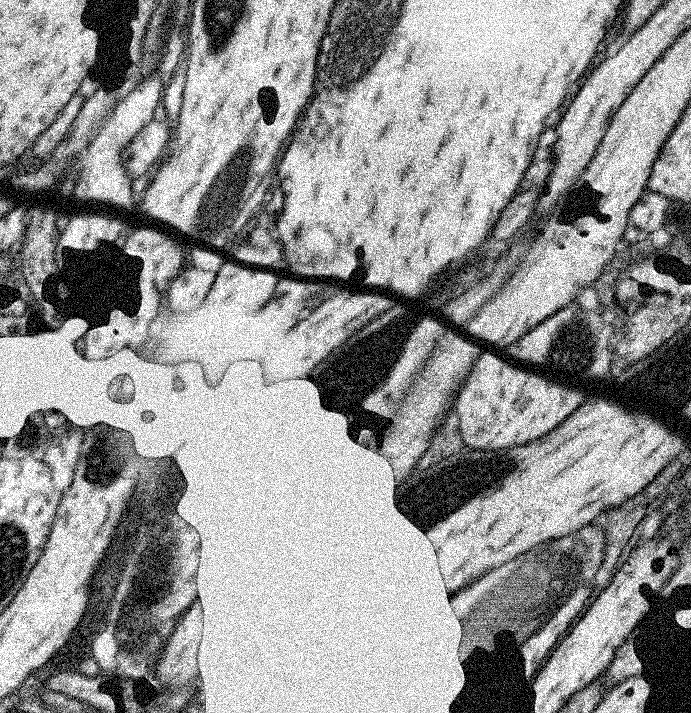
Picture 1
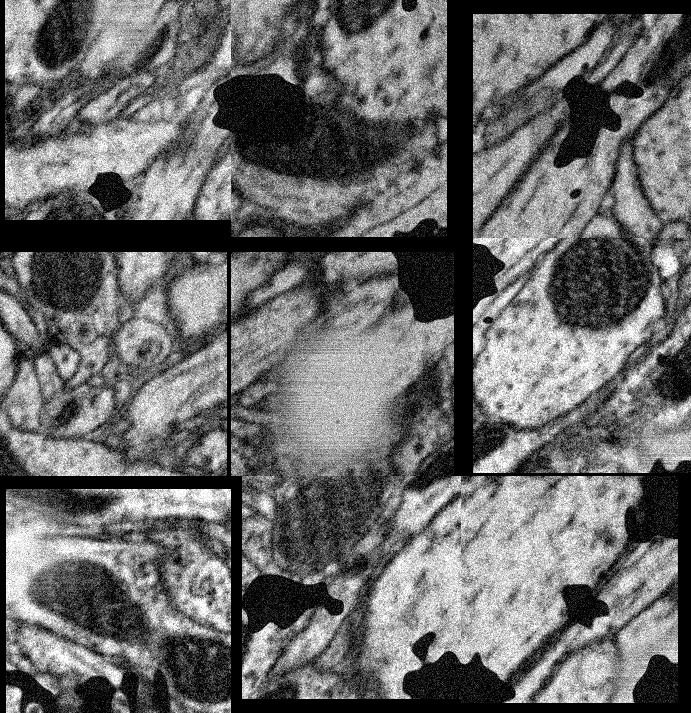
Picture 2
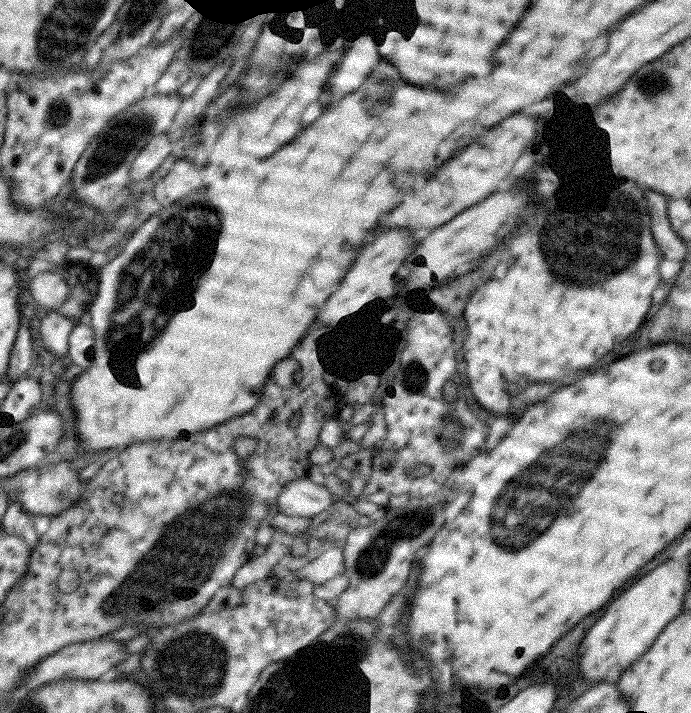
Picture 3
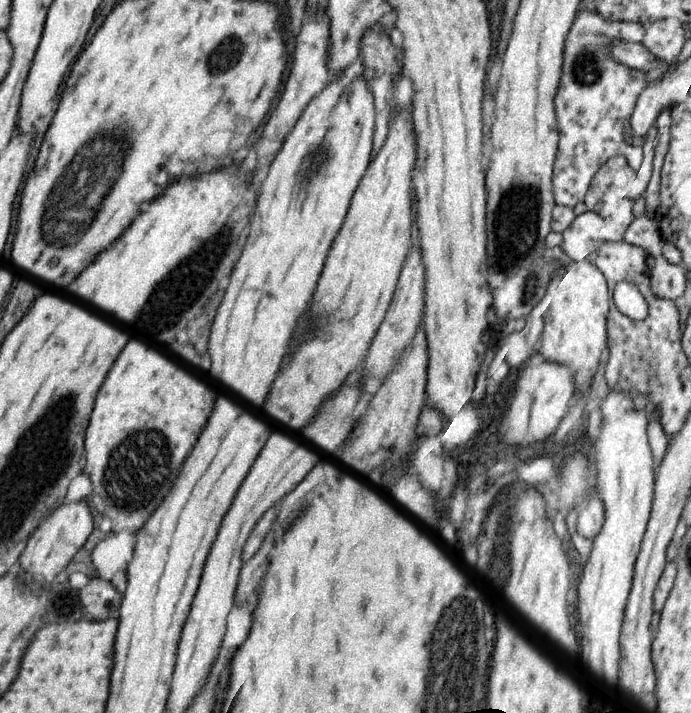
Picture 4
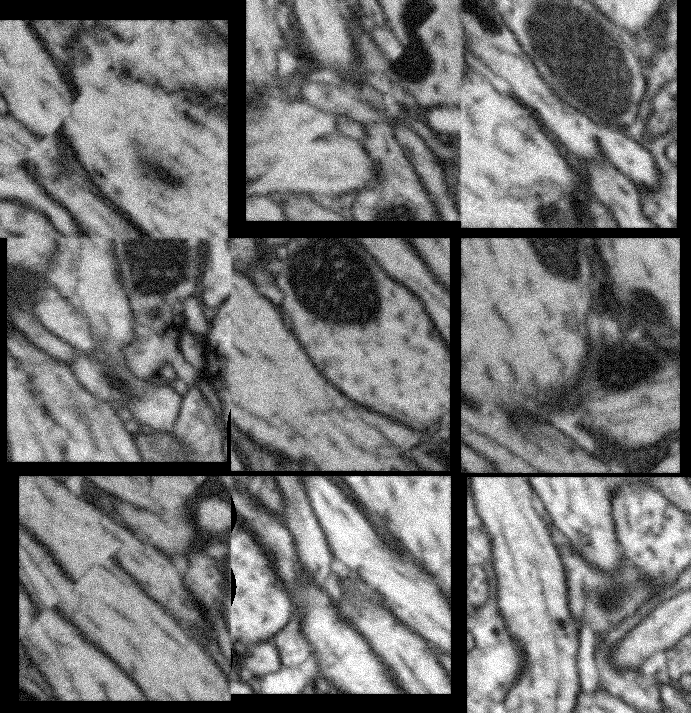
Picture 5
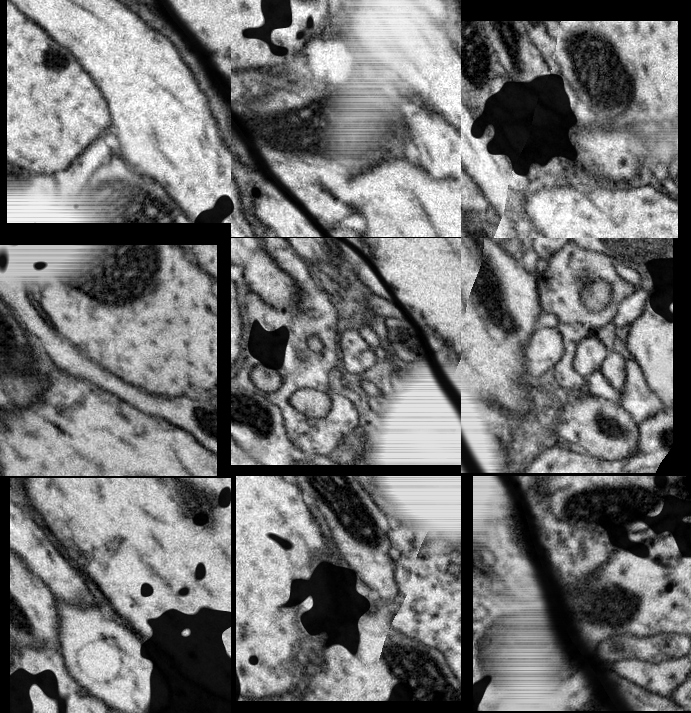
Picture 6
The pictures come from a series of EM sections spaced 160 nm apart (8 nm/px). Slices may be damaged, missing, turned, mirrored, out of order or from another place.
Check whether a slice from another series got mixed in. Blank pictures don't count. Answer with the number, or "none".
none

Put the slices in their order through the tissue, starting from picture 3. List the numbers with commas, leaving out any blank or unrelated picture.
3, 6, 2, 5, 4, 1

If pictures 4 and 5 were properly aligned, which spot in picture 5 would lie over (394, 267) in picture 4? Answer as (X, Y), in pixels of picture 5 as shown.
(212, 675)

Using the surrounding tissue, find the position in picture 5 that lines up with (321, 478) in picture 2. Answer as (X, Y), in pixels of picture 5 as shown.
(585, 18)

